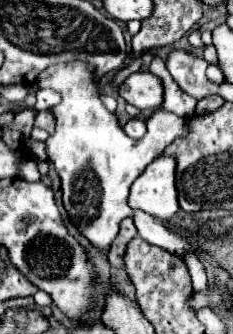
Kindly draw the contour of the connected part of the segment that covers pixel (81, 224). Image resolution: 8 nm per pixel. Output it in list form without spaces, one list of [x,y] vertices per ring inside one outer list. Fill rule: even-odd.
[[[70,62],[46,68],[46,72],[42,72],[40,76],[40,88],[52,88],[62,94],[62,102],[52,108],[52,114],[56,118],[56,132],[46,140],[46,148],[48,158],[52,160],[62,180],[64,208],[72,224],[84,238],[88,238],[92,246],[96,246],[102,252],[110,250],[110,244],[118,236],[120,222],[124,218],[134,218],[138,234],[150,244],[174,252],[180,258],[184,254],[194,252],[194,248],[184,238],[170,232],[157,218],[140,210],[132,210],[128,206],[132,182],[154,158],[158,158],[164,152],[164,148],[174,138],[178,138],[186,130],[188,120],[160,106],[148,118],[146,136],[140,140],[128,138],[126,132],[118,126],[116,116],[108,112],[98,100],[98,88],[92,80],[90,70],[92,68],[84,62]]]

